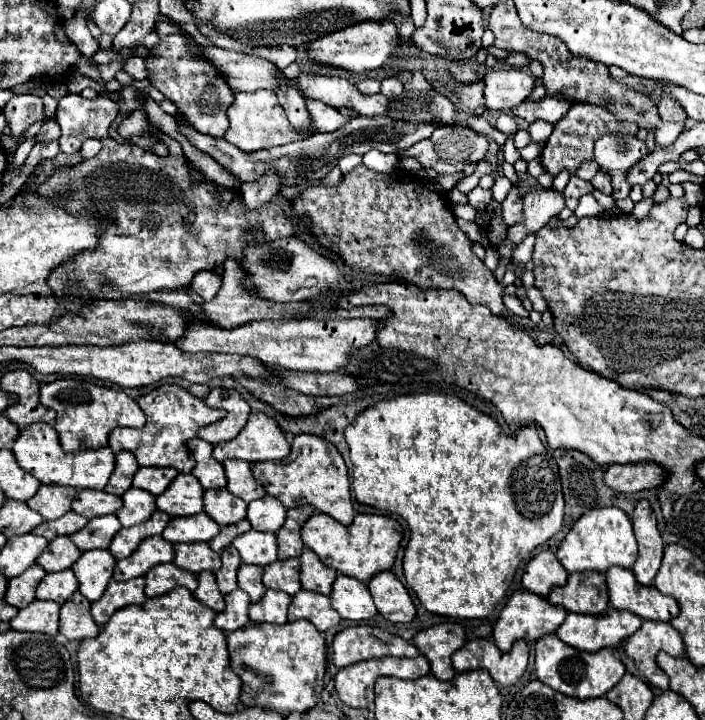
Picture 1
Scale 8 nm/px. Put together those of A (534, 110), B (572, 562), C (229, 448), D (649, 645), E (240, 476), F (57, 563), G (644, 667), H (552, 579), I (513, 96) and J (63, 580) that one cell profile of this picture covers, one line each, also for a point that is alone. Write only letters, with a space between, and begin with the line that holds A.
A
B
C
D G
E
F
H
I
J

